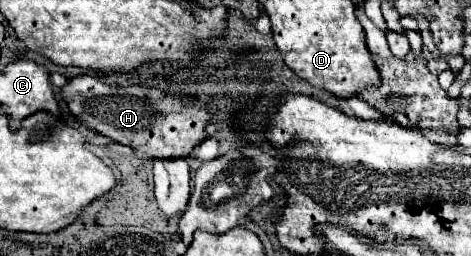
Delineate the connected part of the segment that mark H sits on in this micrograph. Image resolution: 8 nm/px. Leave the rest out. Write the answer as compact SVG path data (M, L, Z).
M90 76L68 80L60 96L76 122L118 144L140 150L150 158L178 158L190 154L206 138L206 126L214 116L212 110L202 106L184 108L178 98L160 94L160 90L150 86L132 86L124 88L122 94L104 94L104 82Z

